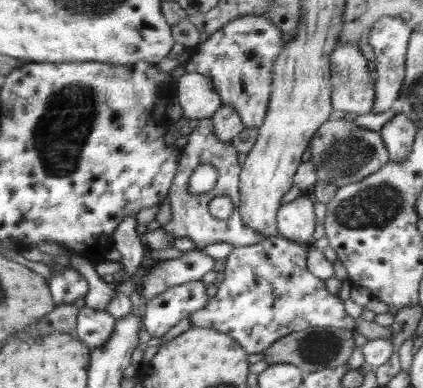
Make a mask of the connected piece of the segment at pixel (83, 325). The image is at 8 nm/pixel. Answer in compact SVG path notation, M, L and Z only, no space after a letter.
M84 306L79 310L74 335L91 348L100 348L111 339L118 318L99 309Z

